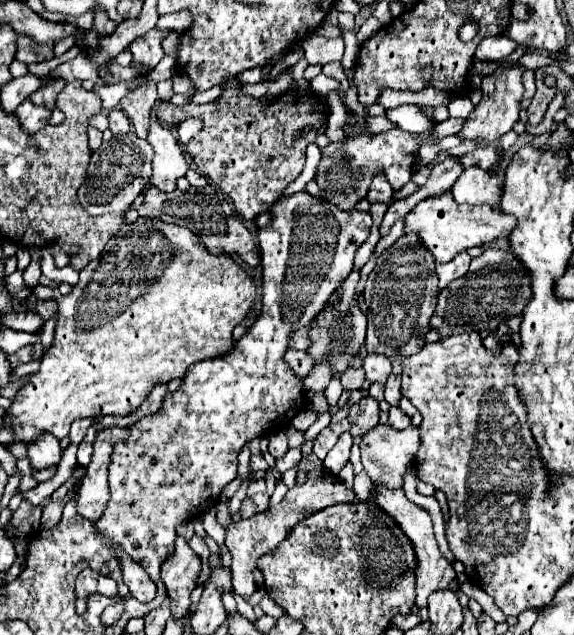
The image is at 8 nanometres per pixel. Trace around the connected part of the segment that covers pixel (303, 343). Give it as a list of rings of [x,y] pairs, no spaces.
[[[311,323],[309,327],[303,327],[301,331],[297,331],[297,333],[293,333],[293,337],[291,337],[291,347],[293,349],[309,349],[311,347],[311,337],[309,337],[309,331],[311,331],[311,327],[313,327],[315,323]]]

